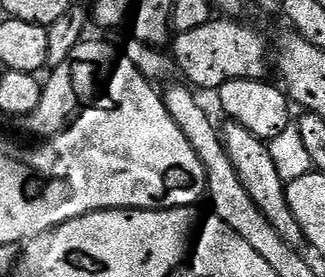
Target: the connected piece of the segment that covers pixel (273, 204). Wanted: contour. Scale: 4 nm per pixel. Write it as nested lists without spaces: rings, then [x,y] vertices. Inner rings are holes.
[[[233,122],[225,123],[222,128],[226,154],[230,154],[230,162],[234,162],[234,170],[238,170],[238,178],[242,178],[242,186],[246,186],[250,198],[264,211],[266,218],[286,238],[286,242],[297,246],[305,243],[304,231],[294,218],[294,210],[290,210],[288,201],[288,186],[278,174],[278,166],[274,166],[274,158],[270,158],[270,150],[262,138],[258,138],[241,124]],[[226,125],[226,126],[225,126]]]

